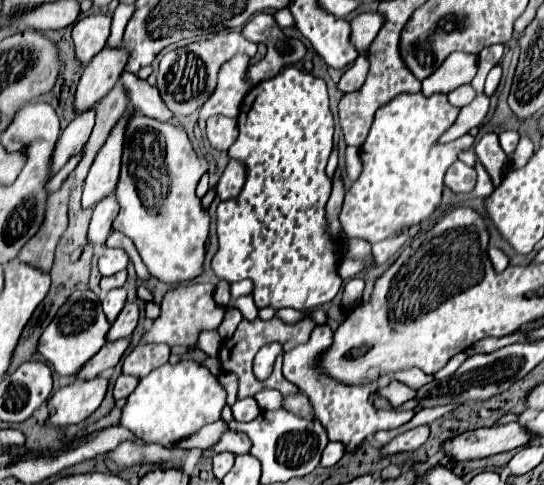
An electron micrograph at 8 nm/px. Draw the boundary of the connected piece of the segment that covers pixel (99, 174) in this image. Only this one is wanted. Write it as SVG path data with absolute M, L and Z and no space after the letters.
M133 108L125 110L125 116L113 126L113 132L101 146L99 154L95 156L91 170L85 178L85 190L83 190L83 208L95 206L101 198L115 192L117 180L119 180L119 166L121 166L121 154L123 154L123 142L125 142L125 124L129 122L129 116L133 114Z

